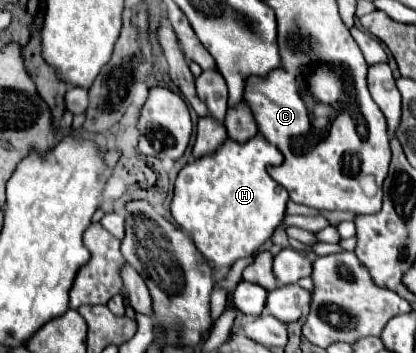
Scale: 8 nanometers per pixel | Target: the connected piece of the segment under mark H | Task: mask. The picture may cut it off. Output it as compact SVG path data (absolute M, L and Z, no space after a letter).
M256 134L246 144L226 140L214 156L194 160L180 170L170 204L172 218L190 232L196 250L214 270L232 268L236 260L254 256L282 224L288 192L266 172L268 164L280 162L276 146Z

